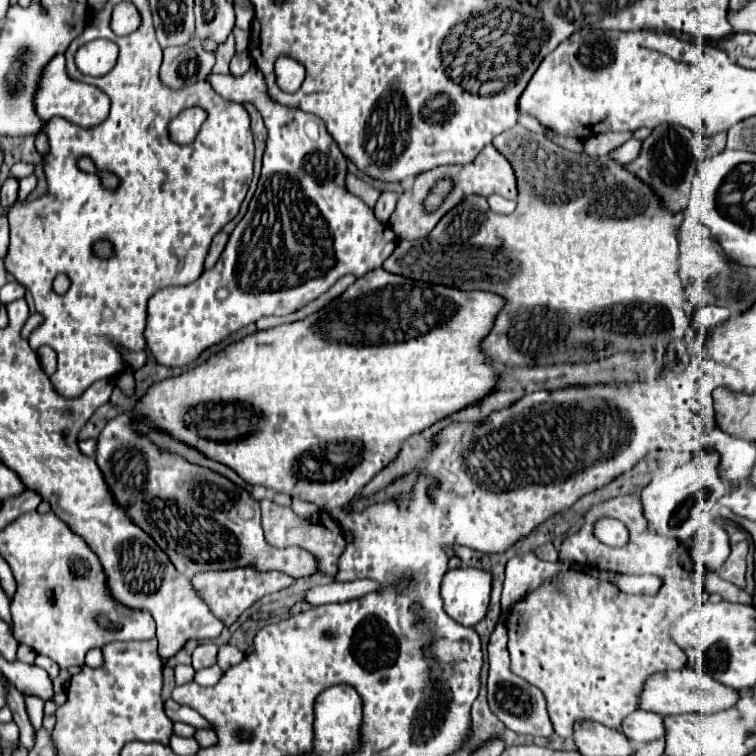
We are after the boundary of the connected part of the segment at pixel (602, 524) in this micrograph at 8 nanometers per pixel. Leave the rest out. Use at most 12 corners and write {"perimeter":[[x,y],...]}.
{"perimeter":[[610,517],[598,519],[594,533],[609,547],[623,547],[627,529]]}

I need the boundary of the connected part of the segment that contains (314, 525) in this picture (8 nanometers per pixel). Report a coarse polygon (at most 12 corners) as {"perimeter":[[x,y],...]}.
{"perimeter":[[261,501],[273,547],[307,549],[321,573],[337,573],[341,527],[323,511],[299,519],[289,507]]}

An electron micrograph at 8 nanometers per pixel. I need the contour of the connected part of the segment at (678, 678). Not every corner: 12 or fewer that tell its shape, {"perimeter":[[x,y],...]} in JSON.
{"perimeter":[[683,667],[647,677],[639,709],[717,713],[737,691]]}

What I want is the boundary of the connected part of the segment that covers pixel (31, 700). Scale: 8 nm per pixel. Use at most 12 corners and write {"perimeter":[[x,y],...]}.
{"perimeter":[[25,695],[33,729],[41,729],[45,699]]}

